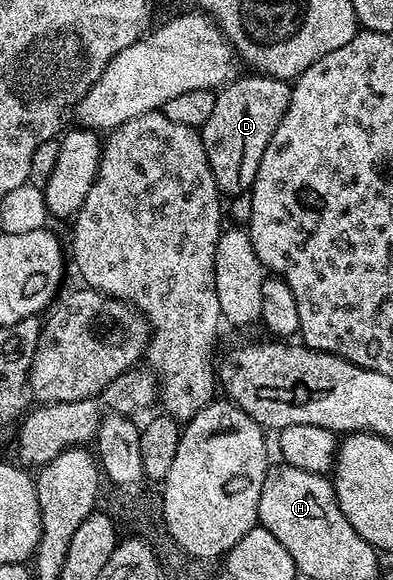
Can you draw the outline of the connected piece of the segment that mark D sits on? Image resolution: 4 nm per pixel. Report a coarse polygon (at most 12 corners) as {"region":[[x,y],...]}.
{"region":[[262,73],[216,94],[201,128],[224,196],[250,192],[292,84]]}

